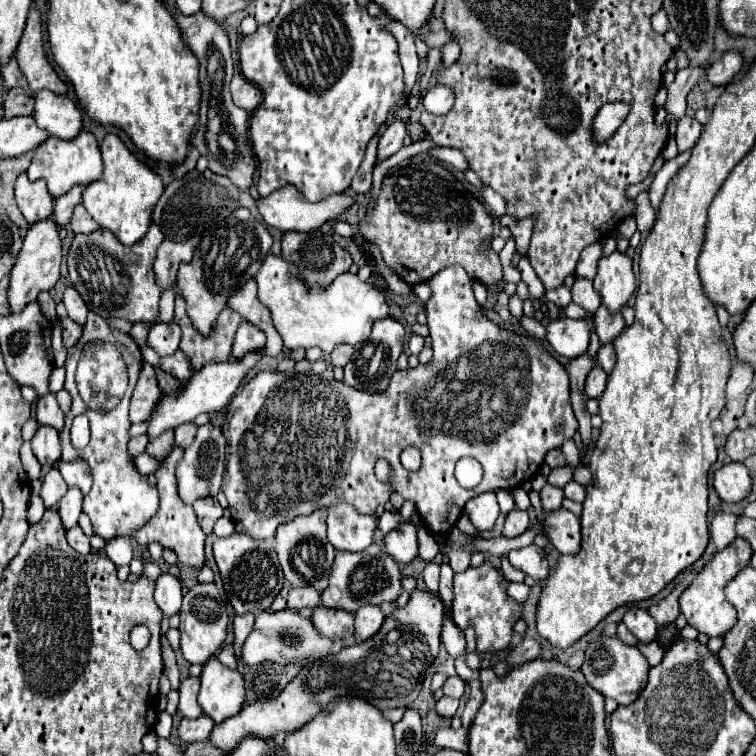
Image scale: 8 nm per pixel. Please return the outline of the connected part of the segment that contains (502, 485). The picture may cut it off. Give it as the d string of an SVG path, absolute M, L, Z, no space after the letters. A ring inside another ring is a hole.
M453 265L453 267L447 267L447 269L441 269L435 277L431 277L427 281L433 289L433 295L431 299L425 303L425 309L427 309L427 325L431 329L431 339L433 339L433 357L427 365L419 365L417 369L405 369L405 371L397 371L391 381L389 381L389 387L381 393L365 393L365 391L357 391L349 385L345 385L343 381L335 381L335 379L321 379L319 375L309 375L309 373L281 373L281 371L261 371L257 373L249 383L245 383L235 395L233 399L229 401L229 407L227 407L227 429L225 429L225 437L227 437L227 469L225 469L225 475L223 475L223 485L221 485L221 491L227 495L227 501L229 501L229 511L231 511L231 517L239 523L243 523L245 531L253 537L253 539L271 539L277 531L277 527L285 521L291 521L295 519L297 515L309 515L313 513L315 509L321 509L321 507L329 507L329 505L335 505L337 501L347 501L351 505L355 505L357 511L361 513L367 513L367 515L373 515L377 507L384 506L390 499L390 491L397 491L403 495L403 499L411 499L421 515L421 519L425 521L425 525L435 533L447 533L451 527L455 527L455 523L459 521L461 513L463 513L463 507L465 503L483 493L483 491L497 491L497 489L509 489L513 491L515 487L519 487L521 483L525 483L527 479L531 479L539 467L543 465L543 459L545 455L551 451L551 449L559 449L563 445L563 441L571 439L577 431L577 419L573 415L573 409L571 409L571 401L569 401L569 375L565 373L565 367L553 359L549 353L547 353L547 365L543 363L543 351L541 351L541 345L535 341L535 337L531 335L519 335L515 331L509 331L505 327L499 327L495 321L491 321L479 307L479 303L475 301L475 295L473 295L473 289L471 289L471 277L459 267L459 265ZM407 445L413 445L421 451L421 467L419 471L405 471L399 463L399 455L401 451L407 447ZM461 457L475 457L481 467L483 467L483 481L475 487L475 489L463 489L455 475L453 475L453 469L455 469L455 463L461 459ZM377 459L385 459L393 473L391 473L391 479L387 483L379 481L375 477L375 463Z

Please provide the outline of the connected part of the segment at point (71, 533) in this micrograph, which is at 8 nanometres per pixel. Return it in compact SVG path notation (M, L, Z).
M75 525L73 529L67 531L67 541L69 545L77 551L77 553L89 553L91 547L89 547L89 537L83 533L83 529L79 525Z

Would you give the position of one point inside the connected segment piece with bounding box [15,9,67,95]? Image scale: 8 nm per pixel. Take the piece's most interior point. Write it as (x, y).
(30, 53)

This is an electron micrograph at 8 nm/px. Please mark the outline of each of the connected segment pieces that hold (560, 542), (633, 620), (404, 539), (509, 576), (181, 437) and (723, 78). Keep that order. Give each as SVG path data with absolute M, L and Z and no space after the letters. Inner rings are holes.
M567 509L547 513L545 535L561 555L575 555L581 549L581 521Z
M629 609L629 611L625 613L625 617L623 617L623 623L627 625L627 629L629 629L641 643L653 641L659 629L647 609Z
M405 523L385 535L385 551L397 563L411 563L417 557L417 529Z
M503 557L501 573L507 581L525 581L525 573L521 573L519 569L513 569L513 565L509 565L509 561L507 561L507 557Z
M193 423L191 425L181 425L181 429L175 429L175 445L173 447L181 447L181 449L189 447L195 433L197 433L197 425L193 425Z
M731 49L727 53L723 53L719 59L715 59L711 63L711 67L707 69L707 79L719 87L719 85L727 85L733 81L733 77L741 71L743 67L743 57L737 49Z

